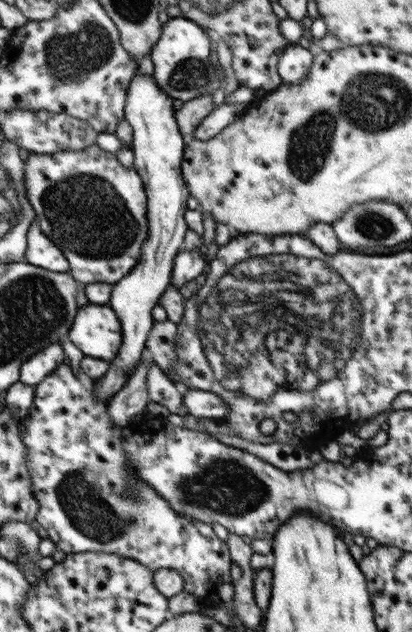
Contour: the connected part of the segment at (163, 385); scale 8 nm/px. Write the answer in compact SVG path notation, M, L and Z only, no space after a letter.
M153 361L147 373L147 392L150 401L164 405L172 414L185 416L188 411L184 406L183 392L161 371Z

